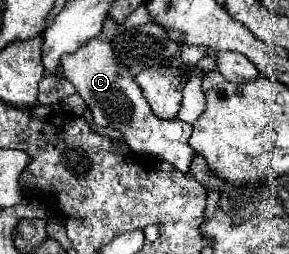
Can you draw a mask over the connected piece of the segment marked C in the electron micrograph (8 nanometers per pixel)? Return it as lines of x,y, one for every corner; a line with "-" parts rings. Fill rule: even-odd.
93,38
85,42
75,54
67,54
65,58
61,58
61,66
63,76
77,88
79,96
89,106
95,124
119,130
123,134
123,140
133,152
171,162
183,174
189,172
191,160
197,156
195,150
189,146
191,126
181,122
179,118
161,120
153,116
149,104
141,94
141,88
129,76
127,68
121,66
117,58
113,58
109,40

